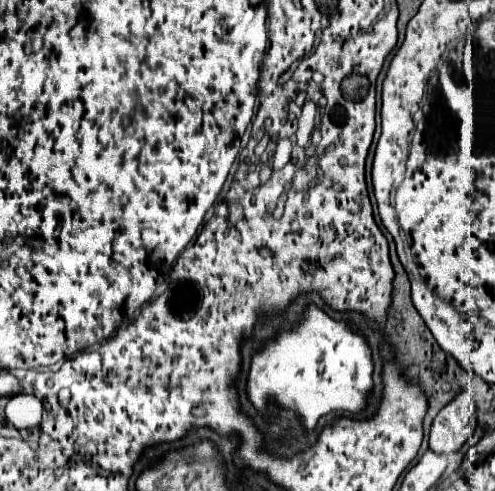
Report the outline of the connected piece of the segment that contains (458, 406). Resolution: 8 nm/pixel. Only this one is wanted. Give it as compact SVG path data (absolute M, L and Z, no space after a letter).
M463 391L433 419L429 447L435 453L455 453L465 445L469 435L473 435L475 427L477 403L469 391Z

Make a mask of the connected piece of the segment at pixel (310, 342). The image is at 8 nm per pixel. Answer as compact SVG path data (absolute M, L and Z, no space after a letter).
M315 305L303 313L301 323L297 323L289 333L279 333L273 341L269 341L259 353L253 355L251 371L247 377L247 395L251 403L265 411L269 401L279 403L281 407L289 407L299 413L305 429L313 429L321 415L329 411L345 411L345 413L359 413L365 407L365 397L373 389L373 361L371 349L363 335L353 333L353 329L341 321L333 321Z

